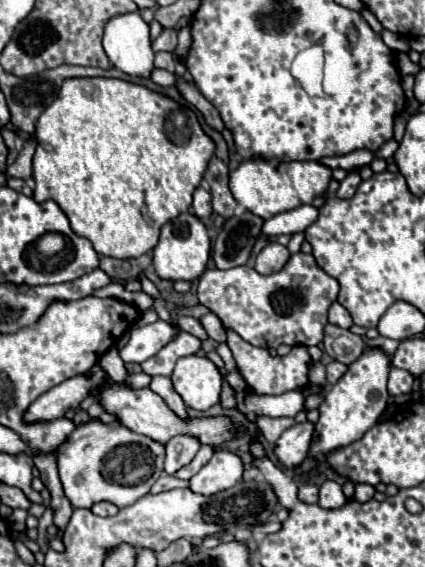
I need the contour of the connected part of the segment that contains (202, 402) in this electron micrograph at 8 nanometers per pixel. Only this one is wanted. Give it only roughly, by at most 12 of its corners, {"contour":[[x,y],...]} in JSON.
{"contour":[[204,355],[178,359],[170,379],[192,409],[220,401],[224,377]]}

